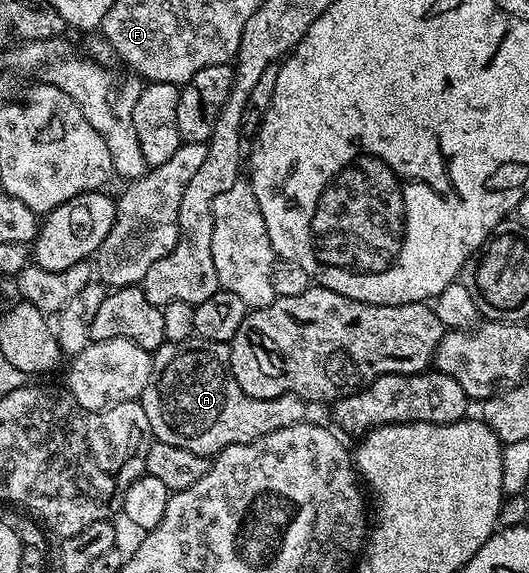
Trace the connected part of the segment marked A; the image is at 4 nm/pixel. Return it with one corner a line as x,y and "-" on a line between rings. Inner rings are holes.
192,337
180,343
164,341
153,353
149,385
145,385
141,402
145,417
149,417
151,434
165,445
177,445
198,455
214,457
227,447
251,443
277,429
289,429
308,418
308,404
300,395
278,395
258,399
241,389
231,372
231,349
226,343
214,343

